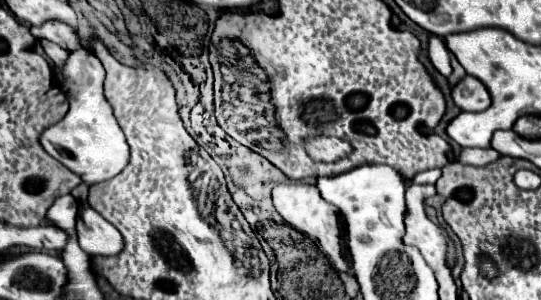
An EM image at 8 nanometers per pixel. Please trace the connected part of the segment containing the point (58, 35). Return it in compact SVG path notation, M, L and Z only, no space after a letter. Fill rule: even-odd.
M54 20L54 22L46 22L46 24L42 24L40 27L32 26L30 32L32 32L34 38L52 40L52 42L56 42L56 44L68 48L70 52L76 50L76 48L80 48L80 38L78 38L76 32L74 32L68 24L64 24L64 22L56 22L56 20Z

